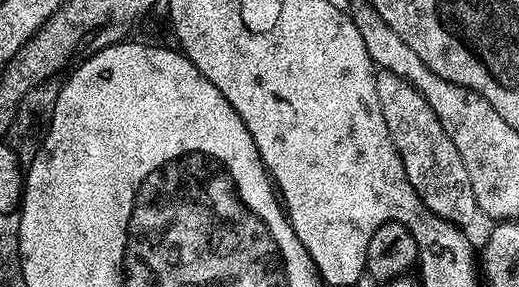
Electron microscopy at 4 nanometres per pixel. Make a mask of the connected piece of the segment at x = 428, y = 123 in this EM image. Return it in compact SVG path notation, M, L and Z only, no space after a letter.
M389 71L377 74L376 88L382 117L386 117L386 129L402 157L406 177L410 185L414 185L424 207L447 223L465 225L470 222L478 215L474 189L470 189L470 176L466 173L466 165L462 165L458 149L454 149L454 141L450 141L446 129L442 129L434 109L426 105L426 97L422 97L414 85Z

